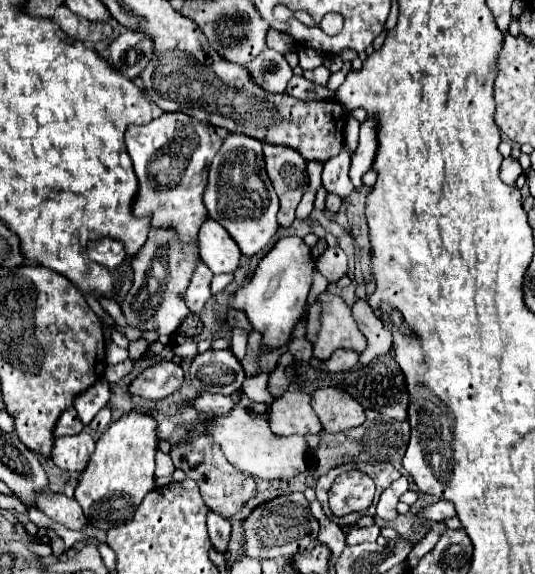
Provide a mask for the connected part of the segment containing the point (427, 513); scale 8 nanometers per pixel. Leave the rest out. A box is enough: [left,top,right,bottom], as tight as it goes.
[417,501,455,522]

